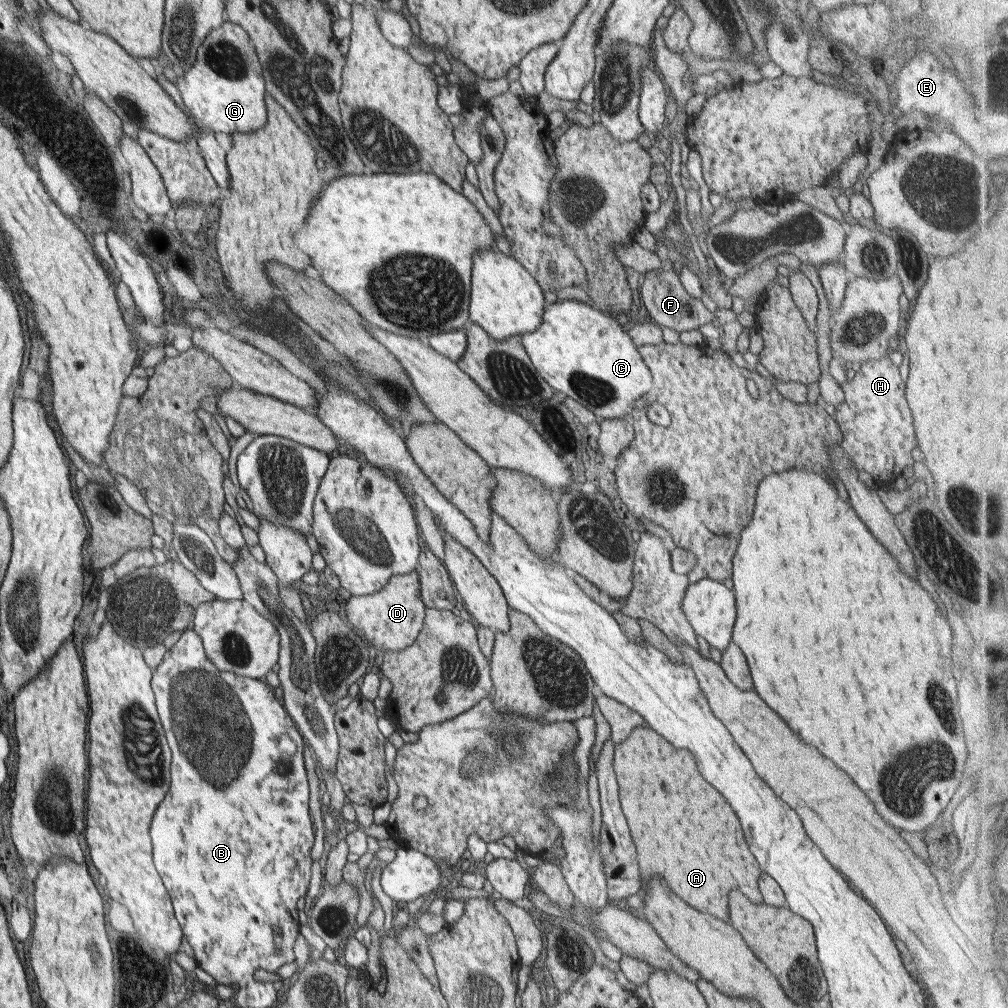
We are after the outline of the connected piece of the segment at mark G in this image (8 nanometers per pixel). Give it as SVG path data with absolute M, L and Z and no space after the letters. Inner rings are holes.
M230 21L222 22L198 48L192 69L175 82L191 116L214 132L251 133L267 123L265 80L249 40L240 26Z

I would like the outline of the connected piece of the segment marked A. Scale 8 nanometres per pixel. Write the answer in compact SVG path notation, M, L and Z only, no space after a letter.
M649 726L635 728L624 742L615 745L615 752L613 769L620 784L622 810L638 850L641 889L648 890L648 882L656 876L662 876L684 902L696 910L714 914L720 920L728 920L728 892L734 888L742 890L750 902L756 905L763 903L762 894L758 890L760 866L746 846L740 822L724 796L700 776L692 752L674 748Z

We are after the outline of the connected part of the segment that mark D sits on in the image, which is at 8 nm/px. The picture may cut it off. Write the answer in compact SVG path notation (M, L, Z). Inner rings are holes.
M416 570L408 574L395 574L389 583L374 594L346 596L345 613L352 628L360 630L365 640L376 650L404 651L412 646L423 629L426 606L420 592Z

